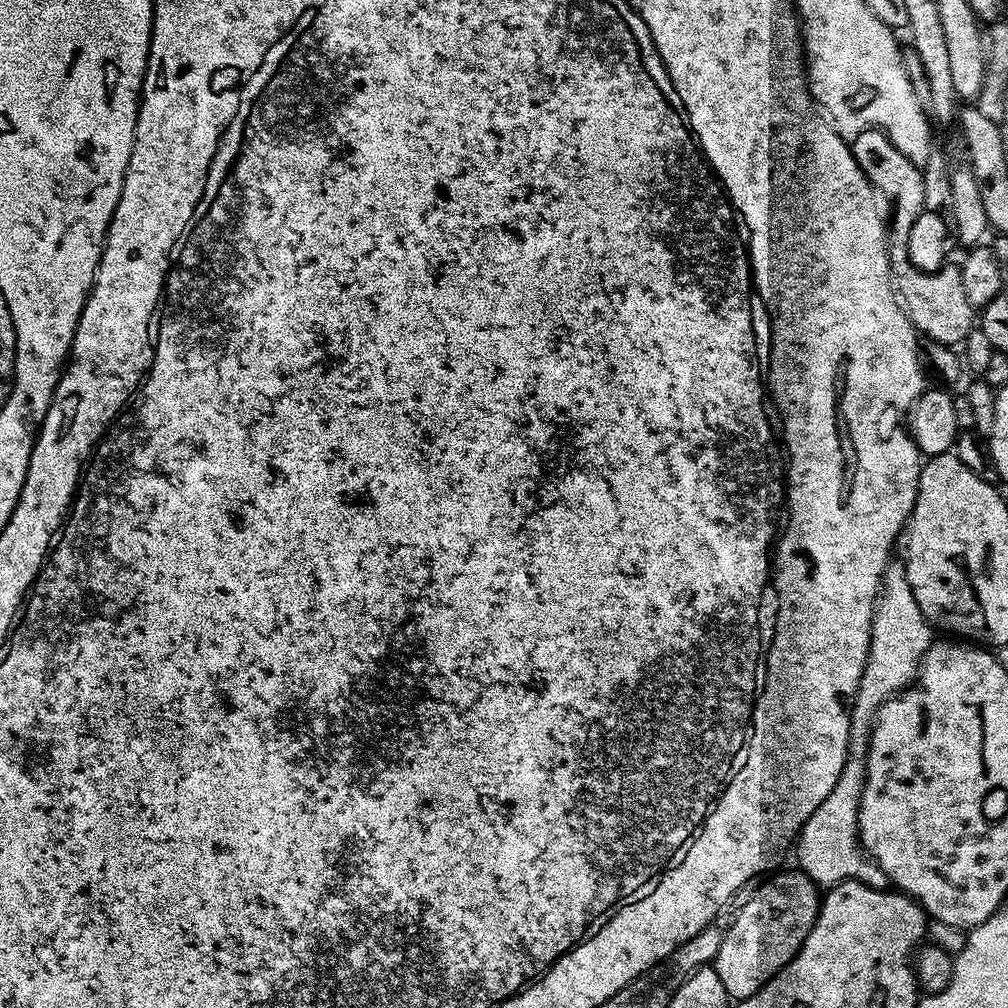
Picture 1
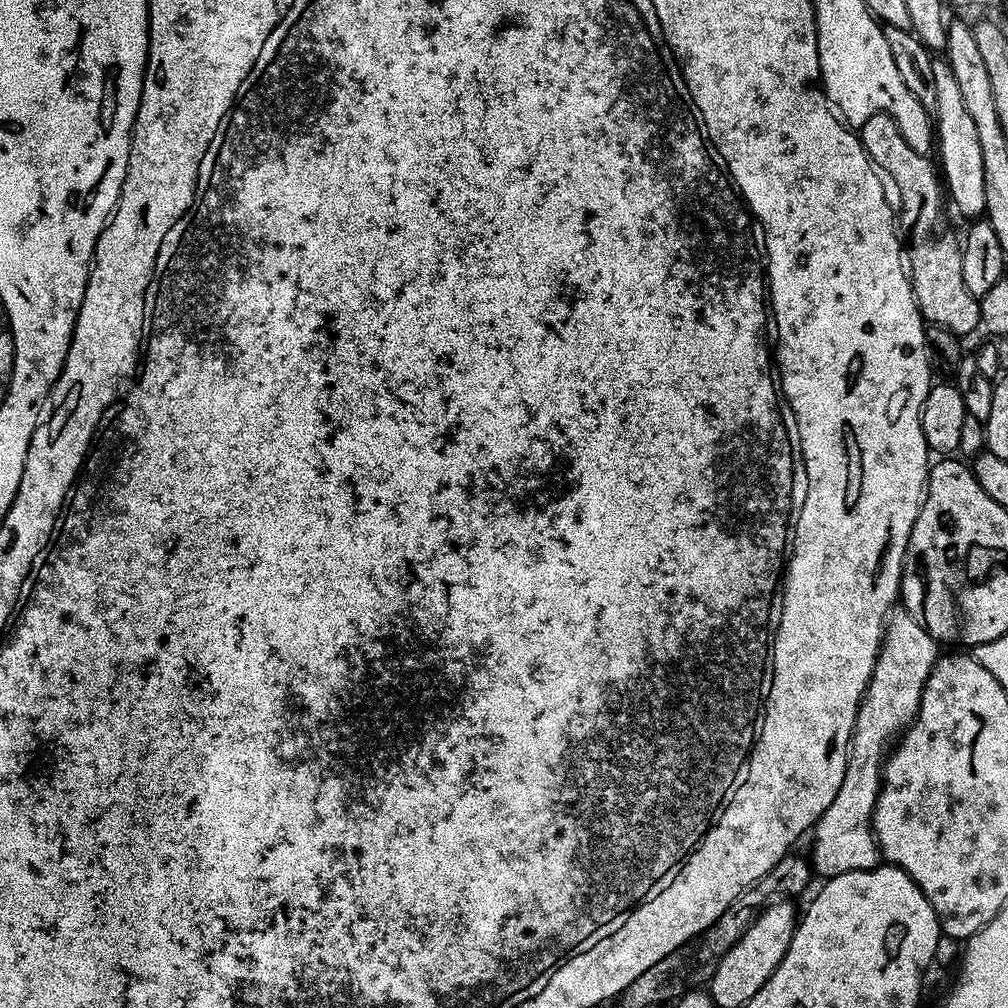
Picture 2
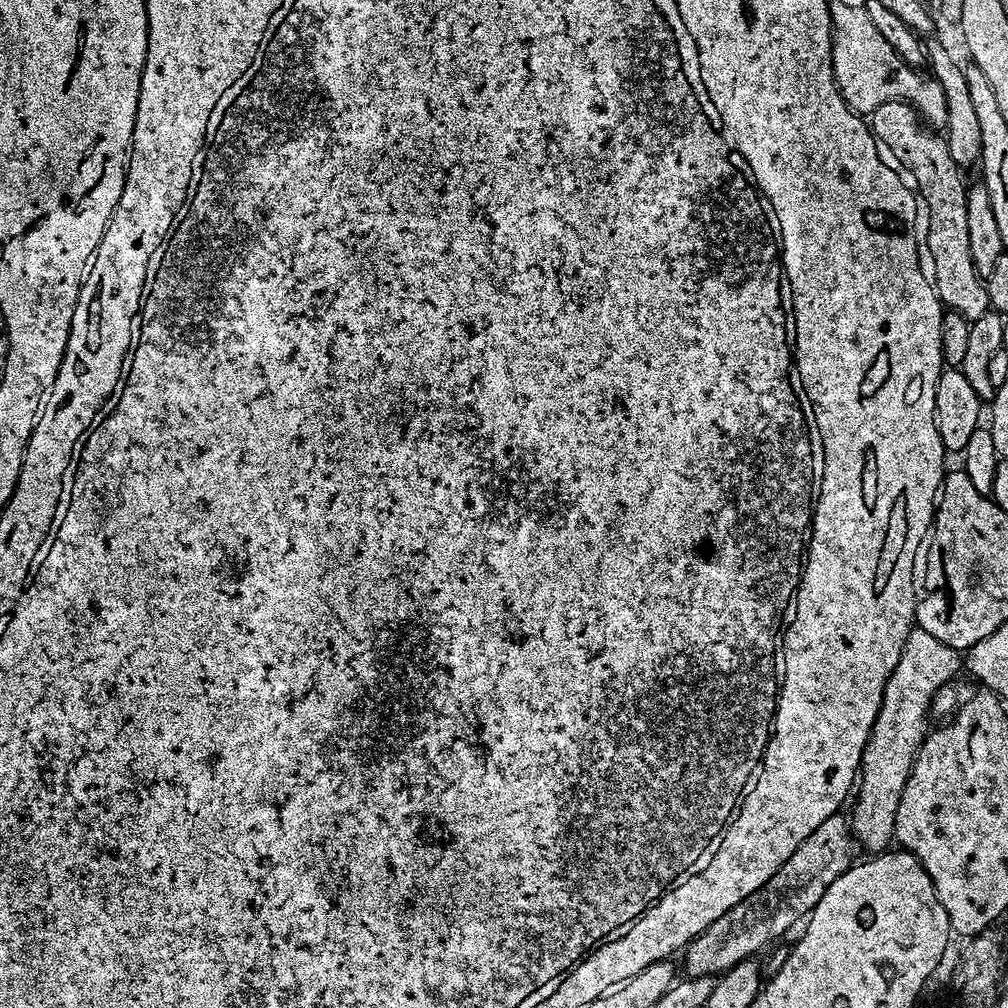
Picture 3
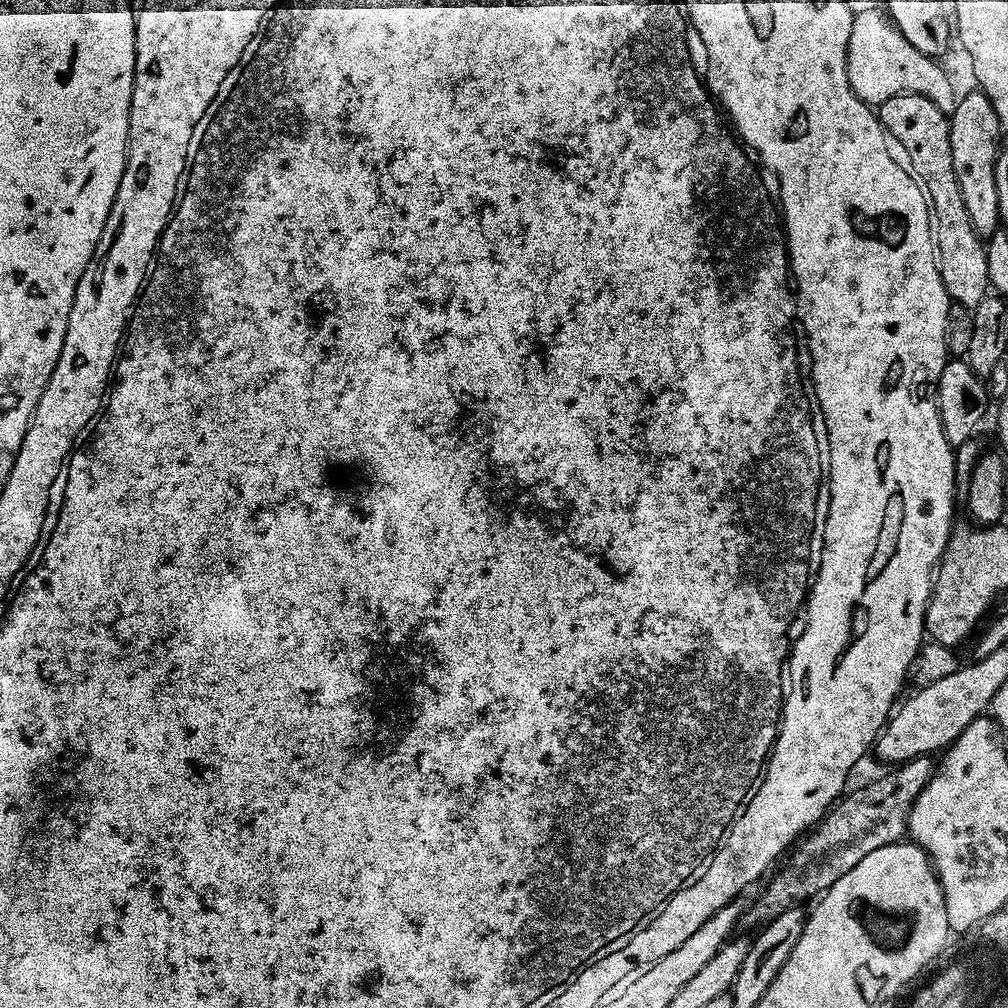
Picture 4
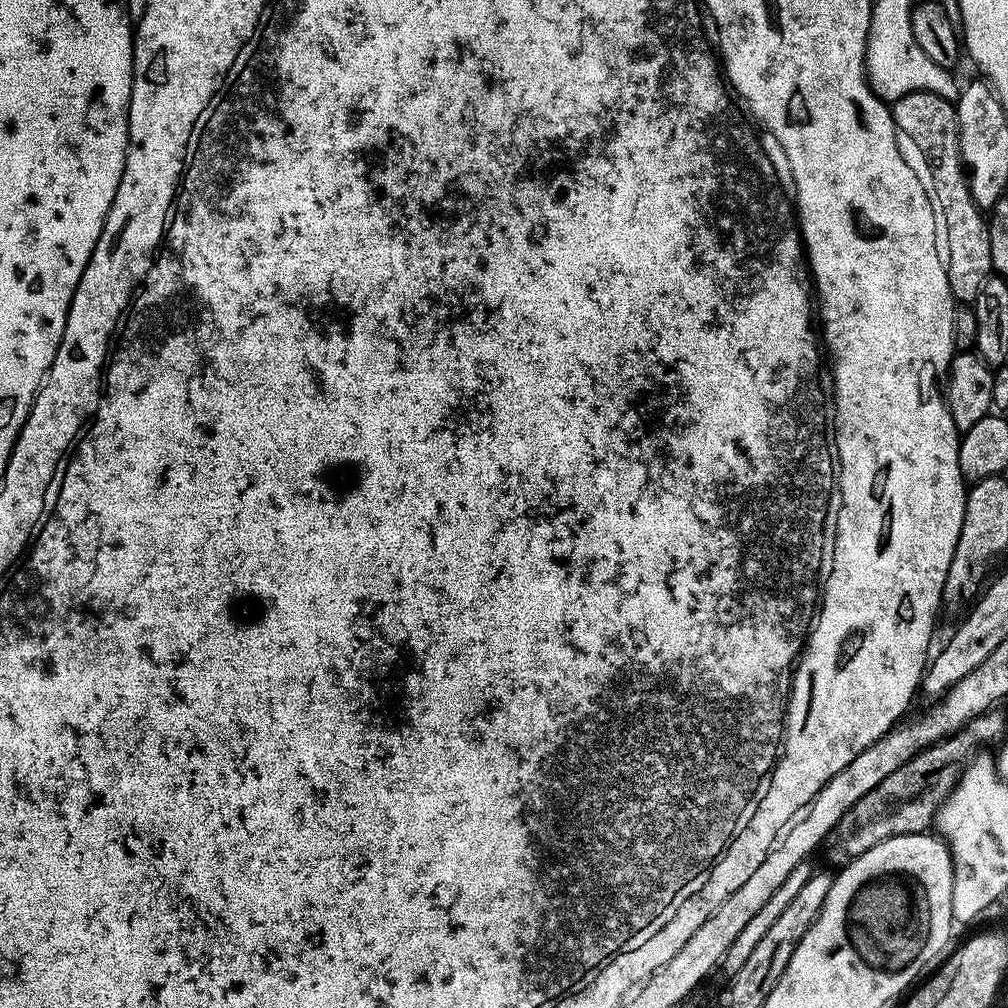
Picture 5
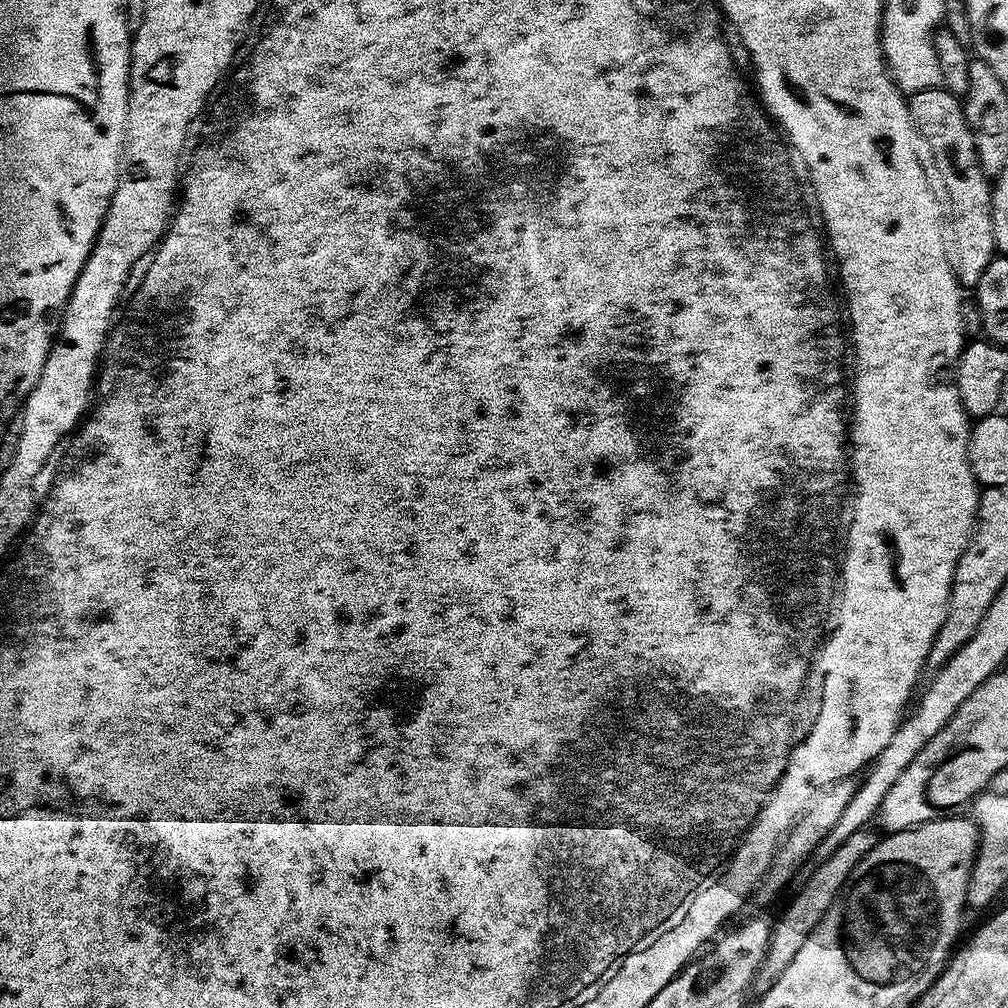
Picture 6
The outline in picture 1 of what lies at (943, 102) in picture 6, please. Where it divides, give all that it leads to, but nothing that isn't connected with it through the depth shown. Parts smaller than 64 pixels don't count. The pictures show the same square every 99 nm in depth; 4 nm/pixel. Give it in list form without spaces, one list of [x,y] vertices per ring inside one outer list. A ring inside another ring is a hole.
[[[878,128],[862,130],[862,134],[850,141],[850,147],[858,166],[879,195],[894,202],[892,220],[890,216],[890,225],[886,232],[888,264],[891,266],[896,295],[908,320],[921,337],[953,346],[963,345],[968,331],[974,326],[974,310],[970,302],[966,302],[966,293],[962,291],[959,267],[945,266],[936,272],[923,272],[915,268],[908,257],[910,226],[914,226],[914,218],[925,211],[924,173],[921,165],[910,162],[910,158],[906,158],[906,154],[902,154],[902,150],[898,150],[898,146],[894,146],[888,135]]]

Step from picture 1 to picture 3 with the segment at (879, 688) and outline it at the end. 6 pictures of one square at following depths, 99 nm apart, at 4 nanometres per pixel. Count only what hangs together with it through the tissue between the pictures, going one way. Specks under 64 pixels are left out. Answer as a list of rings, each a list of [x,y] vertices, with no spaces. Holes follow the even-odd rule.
[[[918,626],[909,631],[897,665],[884,683],[880,709],[864,746],[858,769],[858,783],[851,801],[850,832],[855,843],[859,847],[861,844],[868,851],[865,853],[883,853],[893,843],[900,792],[912,769],[916,751],[920,749],[926,735],[924,715],[929,715],[932,699],[938,689],[951,685],[956,671],[960,672],[961,668],[957,649],[938,642],[938,638],[930,638],[930,634],[926,634],[926,630]]]

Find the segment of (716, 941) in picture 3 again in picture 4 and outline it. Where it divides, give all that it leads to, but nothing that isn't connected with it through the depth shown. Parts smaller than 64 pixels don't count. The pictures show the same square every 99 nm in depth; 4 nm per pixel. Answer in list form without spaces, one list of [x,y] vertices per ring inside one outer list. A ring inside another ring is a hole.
[[[931,755],[915,756],[908,763],[888,770],[885,776],[870,781],[865,788],[856,788],[837,800],[824,813],[823,820],[799,841],[791,853],[792,861],[769,882],[760,900],[754,901],[752,908],[750,904],[742,917],[743,923],[763,926],[778,914],[803,905],[803,900],[811,901],[823,896],[830,886],[834,886],[834,882],[838,882],[838,878],[842,878],[842,874],[854,870],[866,854],[874,854],[874,850],[882,846],[903,841],[908,830],[910,810],[918,794],[928,785],[933,771]]]

